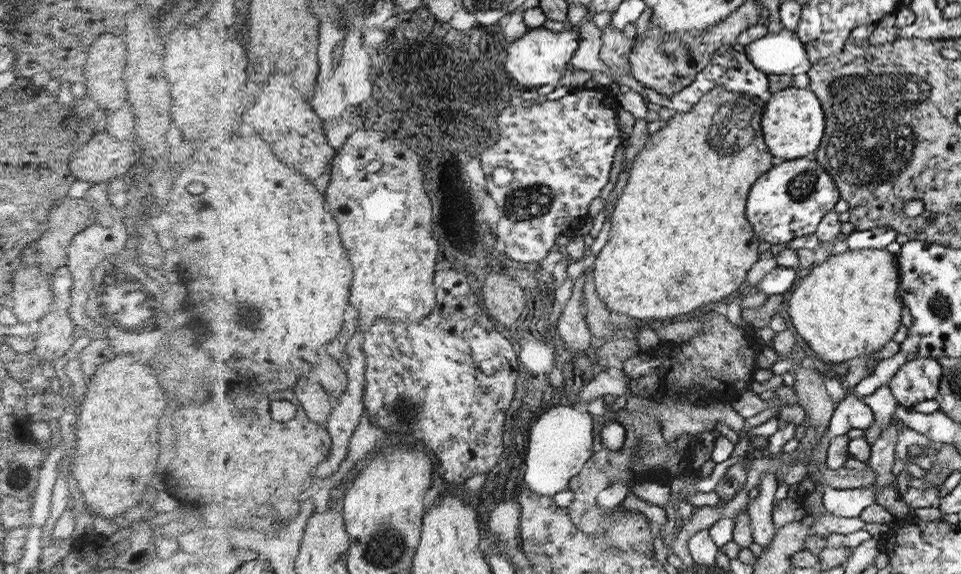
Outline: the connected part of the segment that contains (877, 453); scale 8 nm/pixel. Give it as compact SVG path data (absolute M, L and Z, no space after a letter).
M893 418L888 428L884 428L880 436L872 443L870 457L866 462L878 474L876 485L878 487L892 487L898 489L897 476L892 471L896 462L895 446L898 442L898 433L904 426L902 420Z

